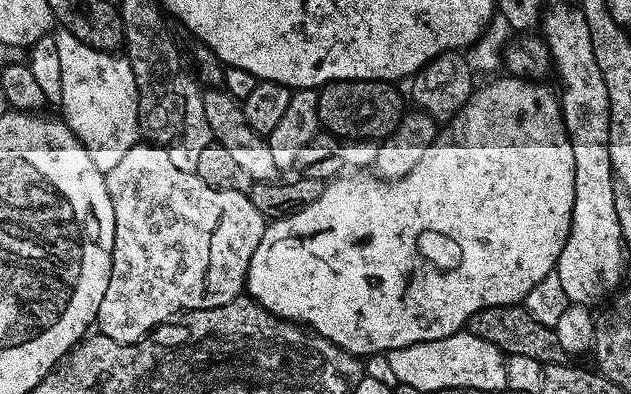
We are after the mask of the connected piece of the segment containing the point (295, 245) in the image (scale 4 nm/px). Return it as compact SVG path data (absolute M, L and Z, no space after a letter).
M505 76L499 82L490 82L487 86L479 85L474 93L470 95L470 99L462 105L461 110L449 119L441 127L440 136L434 139L434 143L428 148L428 152L424 154L424 160L420 160L420 164L416 168L412 168L412 172L408 172L408 176L403 178L395 178L387 180L377 176L371 178L346 178L347 176L339 176L333 180L326 182L324 188L324 196L320 196L320 200L308 204L308 208L304 208L300 212L290 214L286 218L273 219L267 225L263 234L263 239L256 248L256 252L252 255L252 260L248 264L247 278L244 283L244 290L254 301L259 302L270 314L276 315L278 318L285 318L288 322L296 322L303 328L309 328L315 334L324 336L328 340L332 340L332 344L336 344L340 348L344 348L344 352L349 354L357 354L359 356L367 356L366 354L378 354L389 352L396 348L404 348L412 344L420 344L428 340L440 340L447 338L453 334L459 333L469 323L470 317L476 312L480 312L484 308L492 308L493 306L516 306L525 303L528 292L532 292L532 288L536 288L536 284L540 284L540 280L544 280L544 276L555 273L558 261L560 260L560 252L564 252L564 244L568 240L568 232L570 231L570 221L572 220L572 204L576 196L576 160L572 157L572 140L568 140L568 132L566 125L562 119L562 104L557 93L554 94L549 90L547 83L542 80L533 78L516 78L513 76Z

